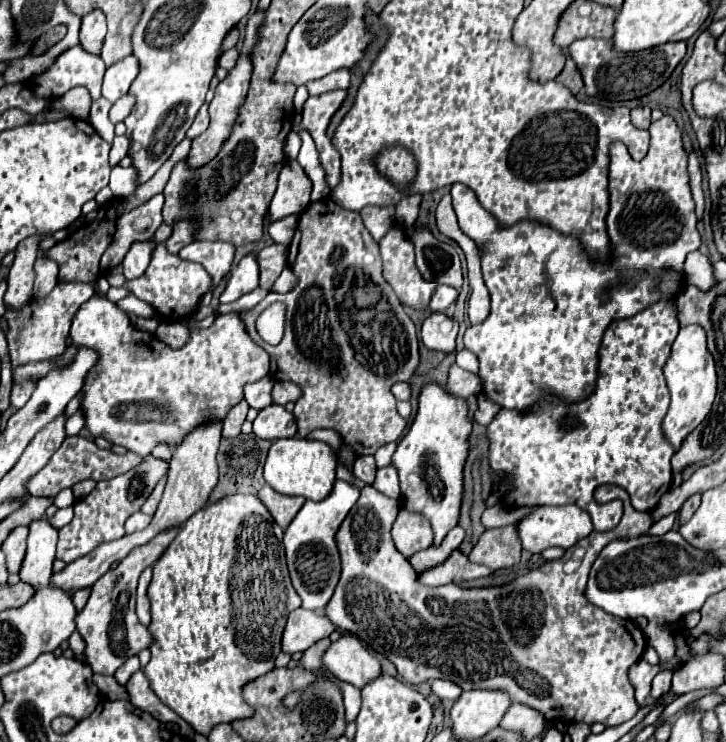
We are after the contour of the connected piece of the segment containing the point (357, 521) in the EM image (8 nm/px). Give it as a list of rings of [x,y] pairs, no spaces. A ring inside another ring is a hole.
[[[366,485],[360,489],[360,499],[350,509],[336,533],[342,573],[336,591],[326,605],[326,615],[338,629],[356,635],[376,653],[388,657],[396,665],[400,677],[412,685],[430,679],[448,679],[460,685],[464,691],[506,691],[512,703],[528,705],[552,723],[556,723],[556,719],[562,719],[564,723],[582,721],[588,725],[620,725],[638,713],[634,687],[630,685],[626,671],[632,663],[636,663],[642,657],[646,639],[632,619],[614,617],[610,613],[604,613],[600,607],[592,605],[584,597],[584,587],[588,571],[600,555],[600,551],[614,539],[628,539],[648,533],[648,529],[652,527],[652,515],[646,511],[636,511],[630,503],[630,495],[616,485],[596,487],[594,499],[598,503],[622,499],[624,517],[620,525],[604,533],[592,531],[578,545],[568,549],[562,559],[552,561],[552,569],[548,573],[534,569],[506,587],[492,589],[462,589],[454,583],[446,587],[424,589],[424,585],[416,585],[416,571],[410,567],[408,559],[396,551],[394,541],[390,537],[390,529],[400,511],[398,501],[382,495],[372,485]],[[574,549],[584,551],[580,567],[572,573],[564,573],[564,563],[572,557]]]

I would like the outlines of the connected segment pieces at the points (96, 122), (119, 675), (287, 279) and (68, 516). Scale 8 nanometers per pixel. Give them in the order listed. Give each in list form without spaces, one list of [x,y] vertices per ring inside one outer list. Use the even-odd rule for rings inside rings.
[[[100,99],[100,101],[94,101],[92,109],[90,109],[90,123],[106,143],[112,143],[112,139],[114,139],[114,125],[108,119],[110,107],[112,107],[112,103]]]
[[[132,655],[132,657],[128,657],[128,659],[124,661],[124,665],[114,673],[114,677],[118,679],[118,683],[126,685],[128,677],[130,677],[134,671],[138,671],[138,669],[140,669],[140,661],[138,661],[138,657],[136,657],[136,655]]]
[[[286,267],[286,269],[282,271],[282,275],[276,279],[276,283],[274,283],[272,291],[278,291],[278,293],[286,293],[286,291],[290,291],[290,289],[294,287],[294,283],[296,283],[296,277],[294,277],[292,269],[290,269],[290,267]]]
[[[69,506],[67,508],[58,509],[57,512],[53,517],[50,517],[48,519],[48,522],[55,528],[60,529],[64,525],[67,525],[72,520],[72,517],[74,516],[74,510],[73,506]]]

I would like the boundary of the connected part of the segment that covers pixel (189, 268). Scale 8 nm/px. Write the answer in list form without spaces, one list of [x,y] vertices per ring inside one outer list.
[[[158,243],[156,249],[154,249],[154,255],[152,255],[152,261],[150,261],[148,269],[144,271],[144,275],[138,277],[138,279],[126,281],[124,287],[128,291],[132,291],[138,299],[156,307],[162,313],[164,319],[176,321],[176,319],[182,319],[182,317],[190,317],[196,311],[202,295],[212,289],[212,277],[202,265],[182,261],[178,255],[168,253],[164,249],[164,245]]]

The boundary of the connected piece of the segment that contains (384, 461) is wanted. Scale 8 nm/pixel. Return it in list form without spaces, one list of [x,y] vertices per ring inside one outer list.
[[[388,443],[388,445],[384,445],[384,447],[380,447],[378,451],[376,451],[376,465],[378,467],[386,467],[386,465],[390,465],[390,459],[392,459],[392,453],[394,453],[396,449],[394,449],[394,443]]]

